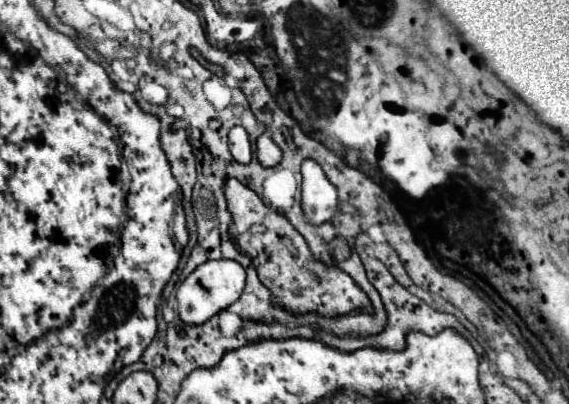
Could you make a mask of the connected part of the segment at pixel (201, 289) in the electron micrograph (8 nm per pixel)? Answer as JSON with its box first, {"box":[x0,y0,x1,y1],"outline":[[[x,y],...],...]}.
{"box":[177,259,245,325],"outline":[[[221,259],[221,261],[207,261],[199,265],[177,289],[177,311],[179,319],[187,325],[203,325],[213,315],[221,313],[229,305],[233,305],[245,287],[245,269],[237,265],[237,261]]]}

